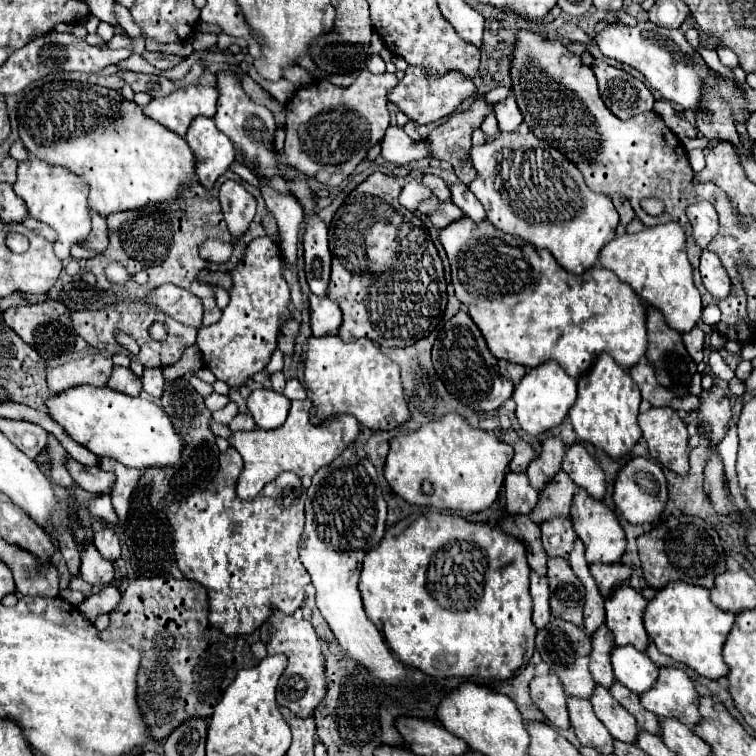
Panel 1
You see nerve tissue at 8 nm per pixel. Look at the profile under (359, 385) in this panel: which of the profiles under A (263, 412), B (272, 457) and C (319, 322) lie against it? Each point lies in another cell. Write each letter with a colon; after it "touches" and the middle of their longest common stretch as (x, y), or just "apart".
A: apart
B: touches (343, 413)
C: touches (325, 335)

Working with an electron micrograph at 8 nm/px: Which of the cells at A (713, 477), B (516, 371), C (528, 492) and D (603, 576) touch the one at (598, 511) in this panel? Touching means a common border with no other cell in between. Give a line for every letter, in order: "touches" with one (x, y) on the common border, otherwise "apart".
A: apart
B: apart
C: apart
D: touches (605, 563)

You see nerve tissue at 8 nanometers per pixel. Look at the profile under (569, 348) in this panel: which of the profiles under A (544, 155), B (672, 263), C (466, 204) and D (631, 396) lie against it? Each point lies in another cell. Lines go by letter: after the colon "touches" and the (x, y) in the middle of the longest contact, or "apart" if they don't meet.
A: touches (540, 248)
B: touches (622, 281)
C: touches (475, 220)
D: touches (598, 357)

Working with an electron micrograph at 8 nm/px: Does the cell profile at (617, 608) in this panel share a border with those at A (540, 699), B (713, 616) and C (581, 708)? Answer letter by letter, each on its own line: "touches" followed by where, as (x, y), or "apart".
A: apart
B: touches (643, 622)
C: apart

